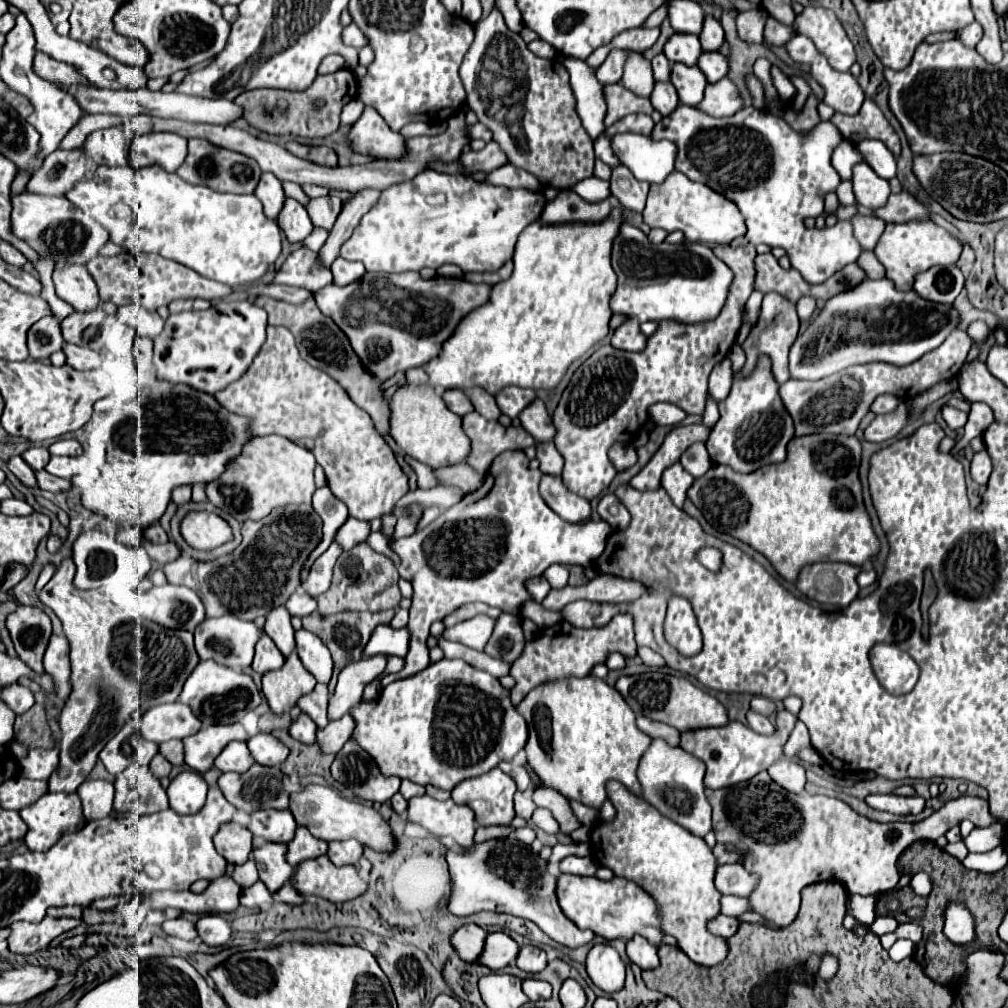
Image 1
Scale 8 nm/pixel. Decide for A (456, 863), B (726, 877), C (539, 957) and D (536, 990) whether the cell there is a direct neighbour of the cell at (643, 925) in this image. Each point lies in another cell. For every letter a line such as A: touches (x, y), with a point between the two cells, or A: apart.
A: touches (564, 912)
B: apart
C: apart
D: apart

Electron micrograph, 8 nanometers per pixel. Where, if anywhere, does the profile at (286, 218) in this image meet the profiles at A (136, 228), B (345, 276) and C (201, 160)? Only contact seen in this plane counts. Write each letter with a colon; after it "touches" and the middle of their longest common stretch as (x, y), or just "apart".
A: touches (279, 227)
B: apart
C: apart

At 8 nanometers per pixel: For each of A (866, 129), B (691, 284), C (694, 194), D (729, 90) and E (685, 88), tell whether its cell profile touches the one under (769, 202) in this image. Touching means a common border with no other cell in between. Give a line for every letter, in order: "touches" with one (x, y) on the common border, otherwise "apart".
A: touches (837, 129)
B: apart
C: touches (716, 191)
D: touches (716, 116)
E: touches (687, 104)

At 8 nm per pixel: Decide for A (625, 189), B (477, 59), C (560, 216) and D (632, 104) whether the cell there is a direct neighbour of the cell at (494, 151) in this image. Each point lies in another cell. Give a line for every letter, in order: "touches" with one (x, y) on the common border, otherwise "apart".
A: apart
B: touches (501, 150)
C: apart
D: apart

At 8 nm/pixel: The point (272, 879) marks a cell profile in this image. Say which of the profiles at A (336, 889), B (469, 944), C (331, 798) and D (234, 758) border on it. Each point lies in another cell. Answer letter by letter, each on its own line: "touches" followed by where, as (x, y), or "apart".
A: touches (292, 874)
B: apart
C: apart
D: apart

